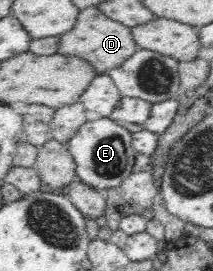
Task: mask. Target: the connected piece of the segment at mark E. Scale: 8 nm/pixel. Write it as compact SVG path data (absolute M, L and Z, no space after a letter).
M112 118L87 121L67 143L68 151L76 164L76 179L102 192L118 187L132 172L136 171L135 149L132 134Z

